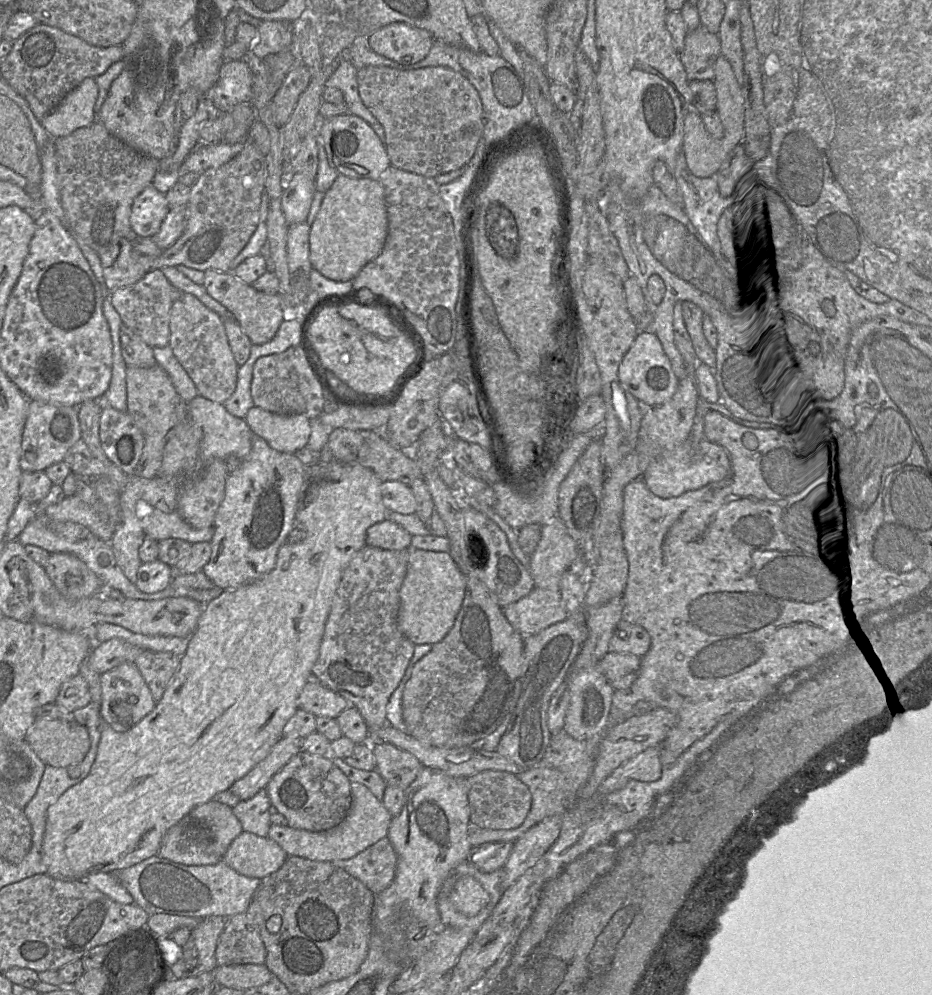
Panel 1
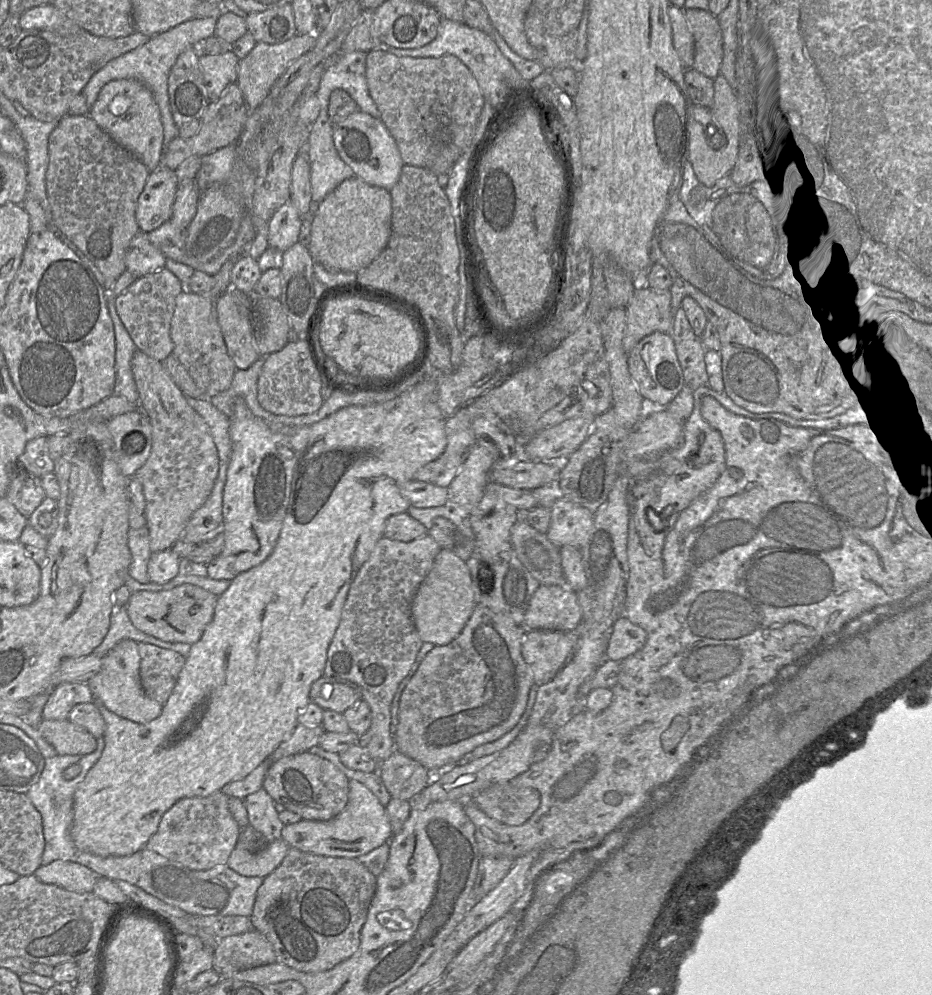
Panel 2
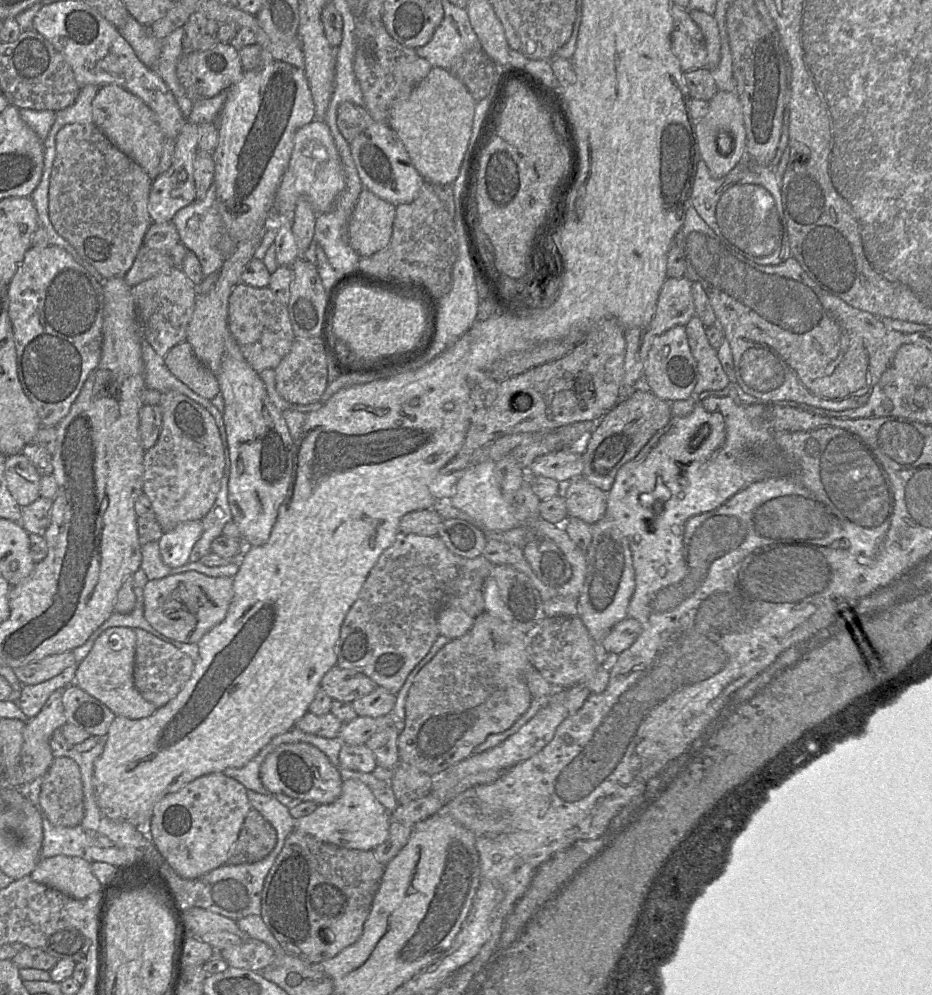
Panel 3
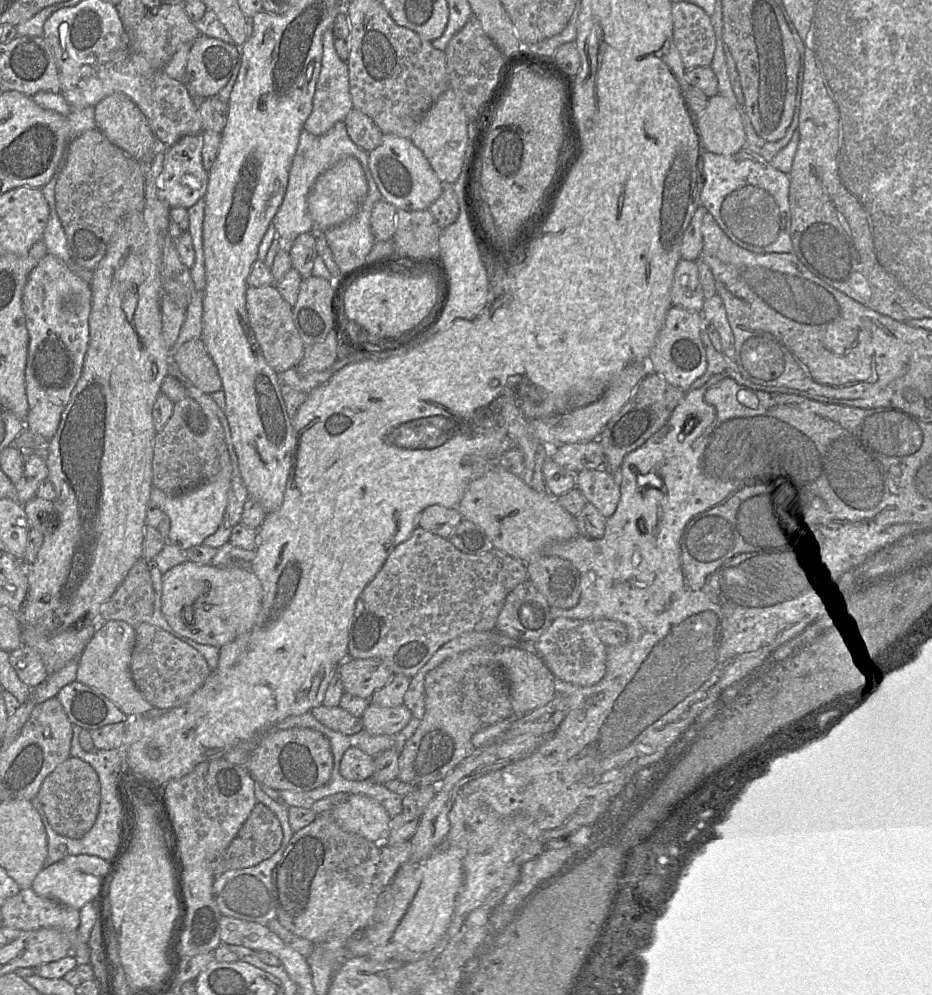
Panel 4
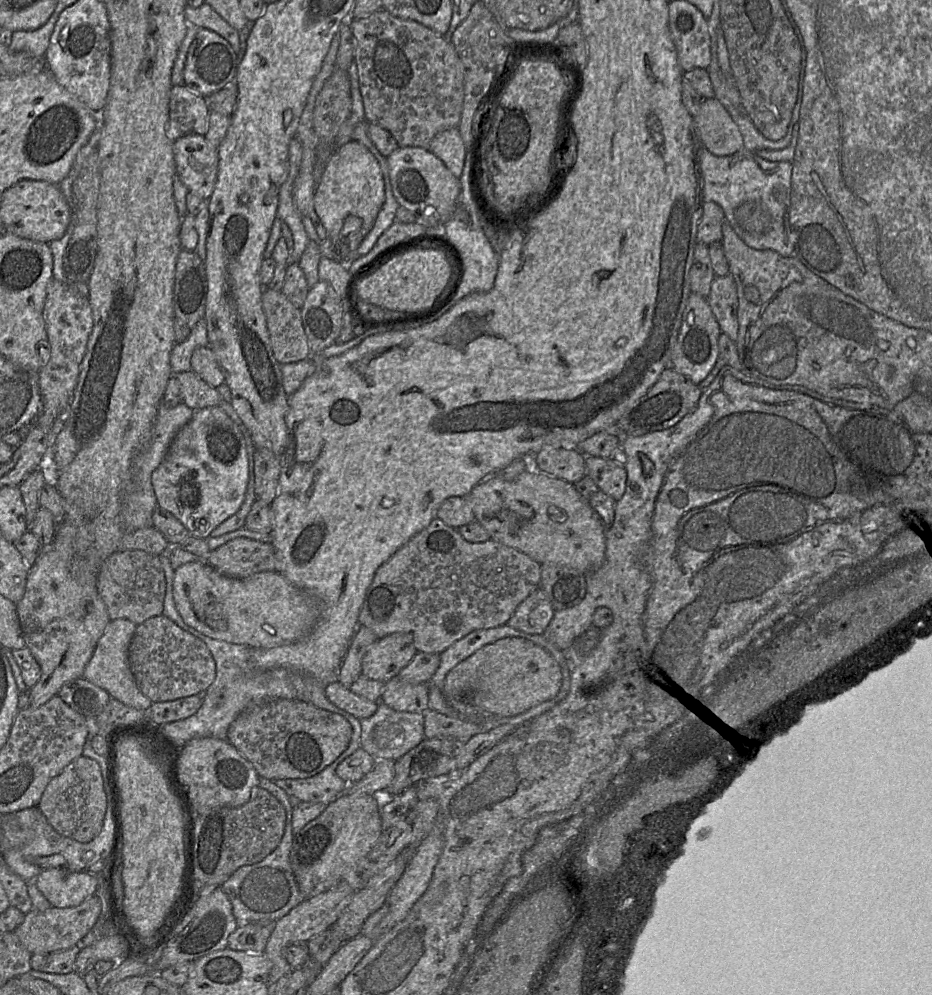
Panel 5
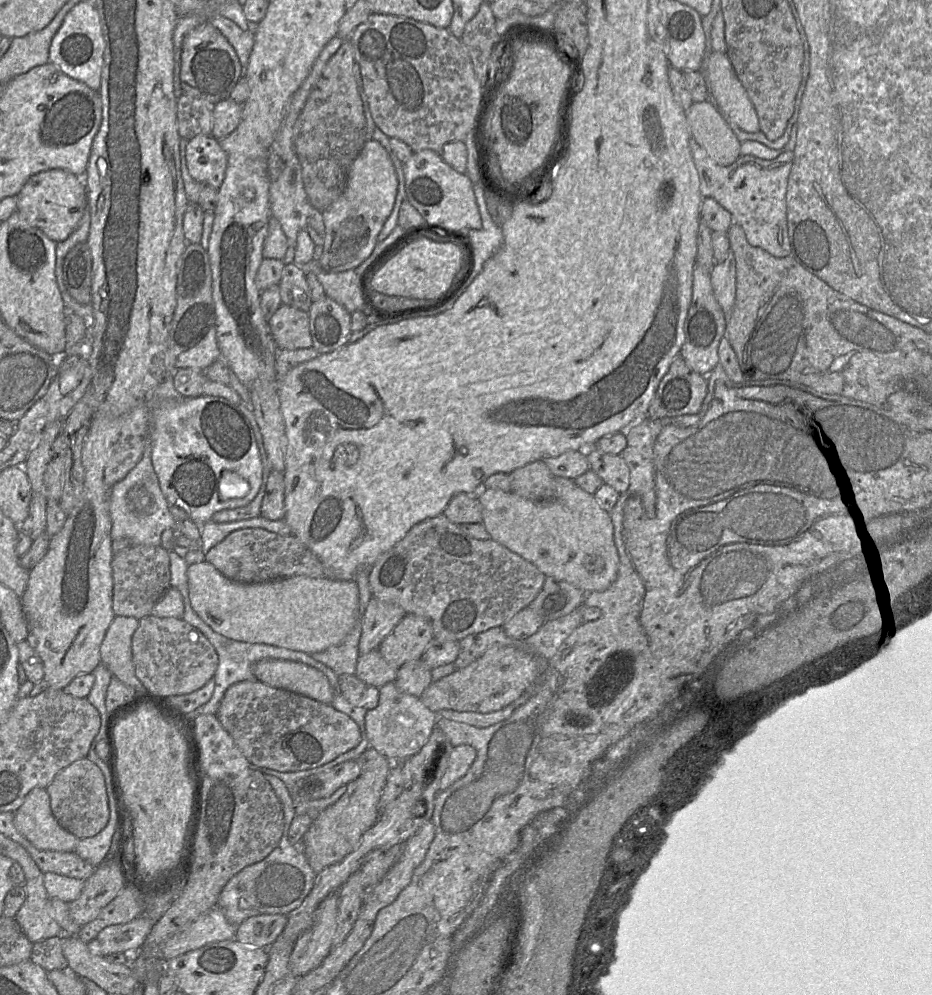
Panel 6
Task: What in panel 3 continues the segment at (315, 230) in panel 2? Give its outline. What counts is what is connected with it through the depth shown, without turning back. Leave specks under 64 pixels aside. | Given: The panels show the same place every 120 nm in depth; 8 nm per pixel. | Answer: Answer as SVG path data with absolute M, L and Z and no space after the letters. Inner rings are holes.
M363 188L348 221L349 243L360 257L384 249L390 242L396 205Z

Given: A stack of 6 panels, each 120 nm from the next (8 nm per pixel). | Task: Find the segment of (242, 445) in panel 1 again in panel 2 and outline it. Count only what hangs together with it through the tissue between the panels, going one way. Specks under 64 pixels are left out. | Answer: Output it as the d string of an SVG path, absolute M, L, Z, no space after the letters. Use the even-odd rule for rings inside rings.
M187 397L188 404L204 419L217 448L219 466L228 468L232 442L229 434L230 419L209 399Z

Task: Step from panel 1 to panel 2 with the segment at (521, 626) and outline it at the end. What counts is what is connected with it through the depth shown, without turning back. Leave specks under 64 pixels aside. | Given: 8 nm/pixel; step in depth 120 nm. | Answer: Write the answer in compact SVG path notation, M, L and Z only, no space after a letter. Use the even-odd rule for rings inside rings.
M539 585L525 613L527 630L573 631L581 622L576 592L567 585Z

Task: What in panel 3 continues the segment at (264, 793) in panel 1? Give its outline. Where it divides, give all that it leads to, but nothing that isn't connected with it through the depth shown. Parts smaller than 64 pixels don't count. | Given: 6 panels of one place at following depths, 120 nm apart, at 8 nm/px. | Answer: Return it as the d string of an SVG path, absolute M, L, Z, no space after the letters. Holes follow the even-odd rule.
M247 790L247 797L251 808L257 810L276 829L277 844L272 854L279 854L286 838L293 832L296 820L291 816L289 808L281 804L271 793L260 794Z

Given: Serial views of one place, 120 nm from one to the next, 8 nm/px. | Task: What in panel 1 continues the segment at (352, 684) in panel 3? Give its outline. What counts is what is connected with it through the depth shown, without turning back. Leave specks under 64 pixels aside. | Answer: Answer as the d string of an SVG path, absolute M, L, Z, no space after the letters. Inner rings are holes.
M307 682L298 698L298 706L316 717L336 719L341 712L351 707L344 697L323 686L319 682Z

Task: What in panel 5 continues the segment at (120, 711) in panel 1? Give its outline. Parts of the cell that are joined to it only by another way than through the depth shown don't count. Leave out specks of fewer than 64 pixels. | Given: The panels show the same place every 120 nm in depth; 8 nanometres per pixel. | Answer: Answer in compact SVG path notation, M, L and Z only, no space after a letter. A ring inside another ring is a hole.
M128 619L110 620L99 639L82 677L108 692L110 697L137 710L146 710L153 703L146 697L135 680L129 664L129 646L137 625Z

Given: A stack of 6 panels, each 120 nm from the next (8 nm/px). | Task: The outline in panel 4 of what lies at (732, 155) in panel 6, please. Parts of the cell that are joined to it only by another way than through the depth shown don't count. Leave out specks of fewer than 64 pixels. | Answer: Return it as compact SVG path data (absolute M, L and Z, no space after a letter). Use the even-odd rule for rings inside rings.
M719 94L709 98L706 109L696 118L696 127L710 153L733 155L745 147L742 115L736 106Z

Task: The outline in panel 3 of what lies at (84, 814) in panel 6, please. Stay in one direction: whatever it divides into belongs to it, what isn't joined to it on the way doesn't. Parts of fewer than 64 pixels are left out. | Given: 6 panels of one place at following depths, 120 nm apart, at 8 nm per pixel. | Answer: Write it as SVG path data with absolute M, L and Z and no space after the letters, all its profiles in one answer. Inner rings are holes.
M68 757L55 758L42 777L40 804L55 826L75 827L84 817L83 784L79 766Z

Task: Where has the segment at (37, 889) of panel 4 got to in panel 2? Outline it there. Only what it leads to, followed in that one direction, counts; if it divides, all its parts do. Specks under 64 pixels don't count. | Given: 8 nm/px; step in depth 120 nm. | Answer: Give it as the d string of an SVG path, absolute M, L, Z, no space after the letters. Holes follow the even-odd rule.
M63 860L39 866L34 875L43 883L54 884L77 893L92 892L98 877L94 871L82 864Z

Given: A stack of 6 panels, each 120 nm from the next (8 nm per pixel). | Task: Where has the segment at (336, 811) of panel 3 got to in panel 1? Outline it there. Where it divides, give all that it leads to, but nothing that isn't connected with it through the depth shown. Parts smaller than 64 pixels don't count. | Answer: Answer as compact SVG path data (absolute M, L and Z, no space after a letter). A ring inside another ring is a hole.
M351 782L352 804L346 818L337 826L319 832L296 829L272 823L268 837L278 843L288 856L299 856L317 861L350 859L380 839L388 836L392 814L369 788Z

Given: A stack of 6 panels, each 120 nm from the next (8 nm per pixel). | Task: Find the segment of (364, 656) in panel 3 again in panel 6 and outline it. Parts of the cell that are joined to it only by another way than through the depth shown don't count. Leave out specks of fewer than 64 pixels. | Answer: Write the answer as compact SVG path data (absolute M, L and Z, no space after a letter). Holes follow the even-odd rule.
M444 514L414 525L391 549L383 553L370 569L372 596L402 607L407 614L428 619L435 640L460 641L468 635L503 626L511 617L530 605L541 591L545 574L534 564L498 542L479 540L465 534Z

